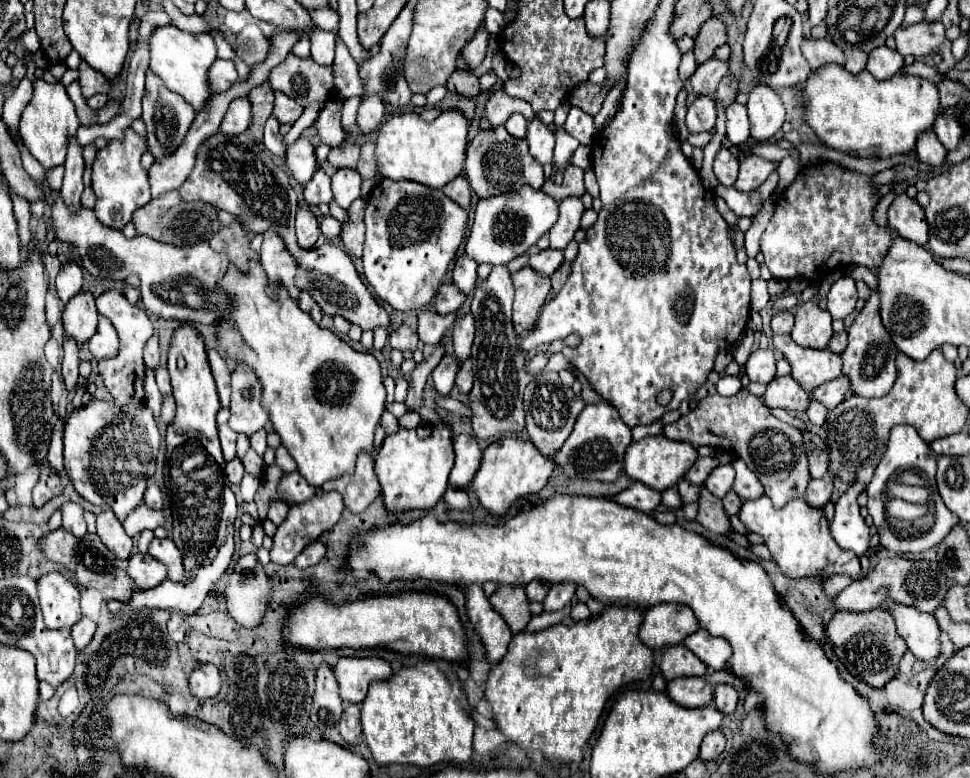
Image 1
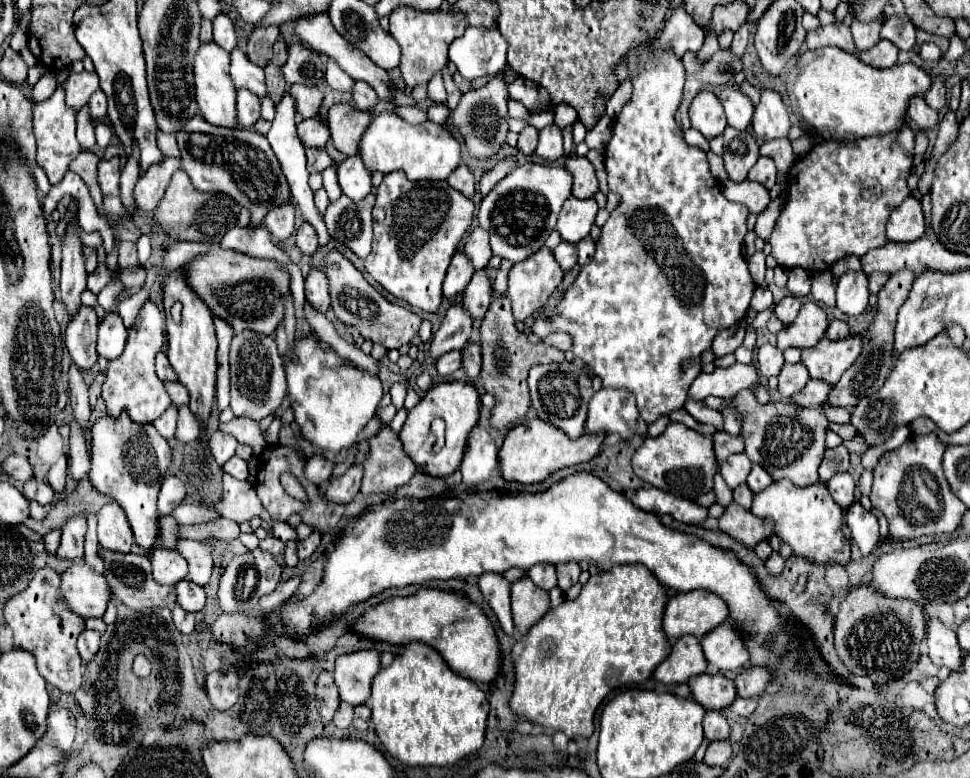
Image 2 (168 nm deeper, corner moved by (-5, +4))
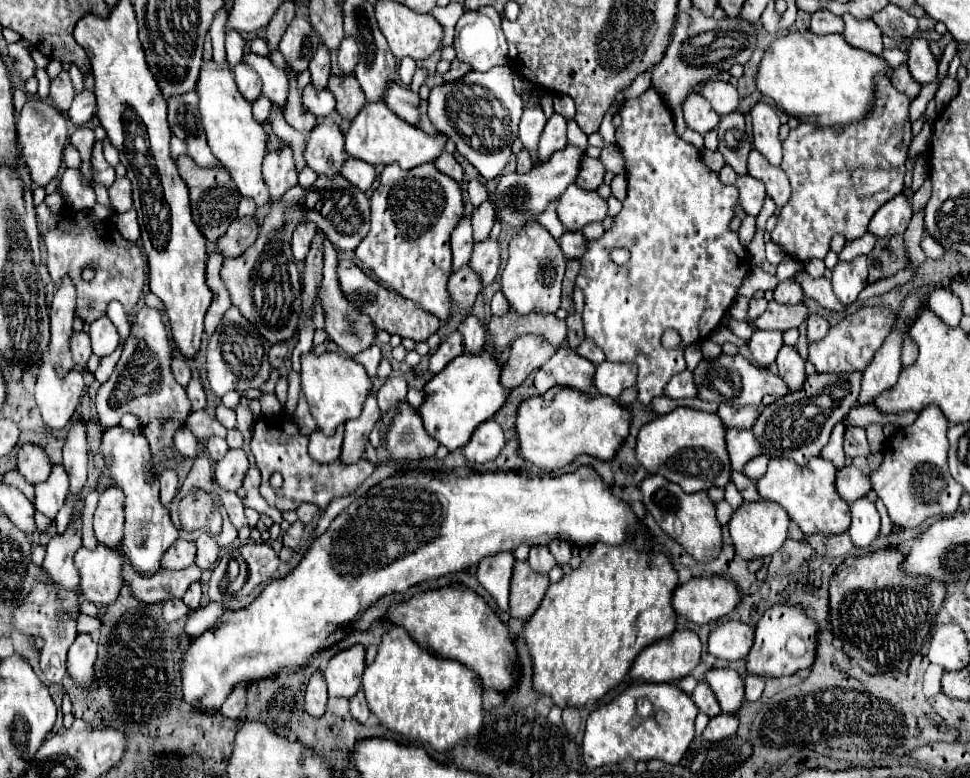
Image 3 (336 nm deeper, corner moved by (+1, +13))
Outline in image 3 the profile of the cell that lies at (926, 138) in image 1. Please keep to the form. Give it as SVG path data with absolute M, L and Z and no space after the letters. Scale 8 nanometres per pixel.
M902 63L900 67L896 67L896 69L892 69L892 73L890 73L890 83L898 89L898 91L904 91L910 99L914 99L918 93L920 93L920 85L918 85L918 81L914 81L912 77L910 77L910 71L908 71L908 67Z

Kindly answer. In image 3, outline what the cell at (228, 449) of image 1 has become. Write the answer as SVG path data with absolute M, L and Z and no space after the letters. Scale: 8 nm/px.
M212 437L212 439L206 443L206 449L208 449L208 453L210 453L210 459L212 459L214 463L218 463L220 457L226 455L228 445L226 445L226 439L222 439L222 437Z

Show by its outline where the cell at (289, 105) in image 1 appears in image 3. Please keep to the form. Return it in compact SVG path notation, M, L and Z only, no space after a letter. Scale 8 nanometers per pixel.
M320 43L318 47L318 53L314 55L314 59L310 61L310 73L312 73L312 85L316 89L324 89L326 87L326 81L330 77L330 51Z

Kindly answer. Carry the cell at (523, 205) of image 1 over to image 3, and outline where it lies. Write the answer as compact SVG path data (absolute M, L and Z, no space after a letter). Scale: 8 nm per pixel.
M566 145L564 149L556 151L550 161L540 163L538 167L532 167L528 173L506 173L500 177L500 183L496 187L496 193L490 197L494 201L498 219L506 223L508 227L522 229L528 221L534 221L536 213L542 213L544 207L558 199L568 185L572 185L578 177L578 169L582 165L582 157L586 157L586 151L576 147L576 145Z

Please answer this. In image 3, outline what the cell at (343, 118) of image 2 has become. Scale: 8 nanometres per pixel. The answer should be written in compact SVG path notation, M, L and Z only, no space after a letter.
M332 75L326 89L336 97L336 111L348 121L352 121L358 115L358 109L362 109L362 105L366 103L366 97L362 95L362 89L354 75Z

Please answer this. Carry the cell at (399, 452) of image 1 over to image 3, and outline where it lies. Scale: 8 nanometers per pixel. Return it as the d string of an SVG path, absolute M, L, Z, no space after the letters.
M490 351L462 353L426 383L424 391L428 393L428 399L420 407L422 421L426 431L440 445L448 447L448 451L464 447L470 441L474 429L480 423L492 419L494 413L506 403L510 389L500 383L502 369L504 361Z

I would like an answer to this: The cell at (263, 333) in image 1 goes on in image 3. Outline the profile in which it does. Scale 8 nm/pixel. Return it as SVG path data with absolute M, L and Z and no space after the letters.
M304 353L300 361L302 361L300 373L302 389L310 403L312 417L318 423L318 429L322 429L326 435L332 435L340 423L360 415L364 401L372 389L372 379L366 375L360 363L340 353L322 353L318 357L314 353Z

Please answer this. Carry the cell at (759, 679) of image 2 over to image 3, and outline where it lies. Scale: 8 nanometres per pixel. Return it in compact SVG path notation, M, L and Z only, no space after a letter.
M778 603L770 607L756 625L754 647L750 649L750 655L746 661L748 673L758 673L762 677L768 677L768 675L780 677L780 675L794 675L800 669L808 669L816 657L818 631L820 631L818 623L806 615L800 603L796 605Z

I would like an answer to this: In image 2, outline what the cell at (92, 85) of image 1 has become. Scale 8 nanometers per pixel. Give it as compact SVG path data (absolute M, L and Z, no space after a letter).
M80 72L80 74L70 74L70 78L64 82L64 90L66 90L66 104L74 110L80 110L80 106L84 106L90 96L96 92L96 88L100 86L100 78L96 72Z

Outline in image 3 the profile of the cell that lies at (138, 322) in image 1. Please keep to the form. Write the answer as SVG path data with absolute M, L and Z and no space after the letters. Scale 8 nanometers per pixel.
M140 307L114 373L104 385L100 385L96 393L96 413L102 431L116 427L126 413L136 415L140 419L142 433L150 443L152 457L160 453L172 453L174 461L182 461L184 457L174 447L174 433L184 427L188 415L192 413L192 405L186 397L186 389L178 385L172 375L170 357L172 341L168 337L166 325L162 323L162 315L156 309Z

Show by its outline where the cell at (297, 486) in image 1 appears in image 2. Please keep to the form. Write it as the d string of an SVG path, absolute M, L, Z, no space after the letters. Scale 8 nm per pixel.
M314 456L314 458L310 458L310 460L306 462L306 466L304 466L304 476L306 476L308 482L312 482L314 486L320 486L324 480L330 478L332 466L334 466L334 464L332 464L330 460L326 460L326 458L322 458L322 456Z

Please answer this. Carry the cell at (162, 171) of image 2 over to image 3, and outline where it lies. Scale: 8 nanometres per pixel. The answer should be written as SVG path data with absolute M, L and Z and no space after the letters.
M118 177L108 189L108 195L110 195L110 203L114 211L124 213L132 209L132 187L128 177Z

